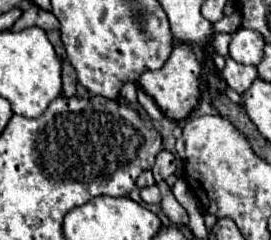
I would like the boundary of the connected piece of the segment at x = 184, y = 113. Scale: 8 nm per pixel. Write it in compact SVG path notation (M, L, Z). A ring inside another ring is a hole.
M177 42L173 46L171 58L165 62L165 66L155 72L145 72L139 78L139 86L143 88L145 94L149 94L157 102L157 106L163 110L163 114L167 118L179 122L179 120L185 120L191 114L191 110L199 105L201 98L199 78L201 78L201 66L197 62L196 55L191 52L191 48L187 44Z

